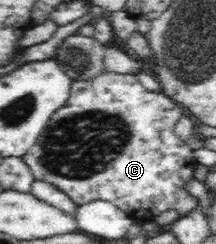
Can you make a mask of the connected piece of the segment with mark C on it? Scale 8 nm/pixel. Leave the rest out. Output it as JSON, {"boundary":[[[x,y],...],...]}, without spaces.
{"boundary":[[[103,71],[97,76],[78,77],[71,80],[71,92],[65,106],[53,114],[51,122],[45,127],[37,142],[22,156],[25,164],[29,166],[36,180],[45,181],[59,190],[63,191],[75,204],[84,205],[94,200],[105,200],[111,204],[121,207],[137,221],[153,219],[153,217],[165,212],[166,210],[175,210],[180,216],[191,212],[197,206],[197,197],[189,194],[184,185],[190,179],[195,167],[195,157],[193,149],[187,143],[175,134],[175,125],[177,120],[183,116],[185,110],[181,109],[179,103],[168,97],[163,92],[149,91],[141,85],[139,79],[133,74],[119,74]]]}

